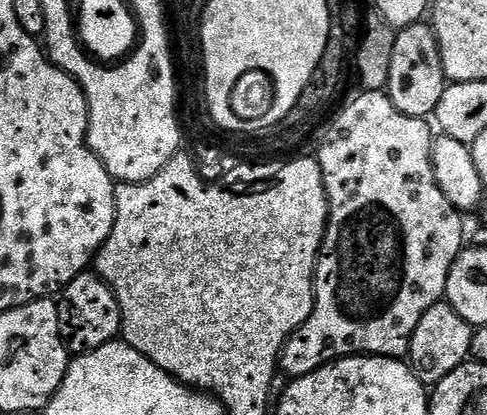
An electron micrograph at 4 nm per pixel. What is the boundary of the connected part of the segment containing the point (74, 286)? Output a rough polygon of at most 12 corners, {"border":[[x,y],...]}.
{"border":[[97,273],[57,299],[71,356],[115,341],[120,304]]}

